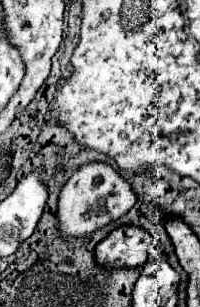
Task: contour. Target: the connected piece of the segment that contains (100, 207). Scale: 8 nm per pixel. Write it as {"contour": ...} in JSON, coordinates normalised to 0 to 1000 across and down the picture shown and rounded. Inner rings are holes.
{"contour":[[[450,528],[400,541],[350,586],[320,599],[290,658],[290,717],[300,756],[320,775],[400,775],[420,762],[460,762],[470,749],[590,717],[680,664],[680,632],[660,606],[530,528]]]}

